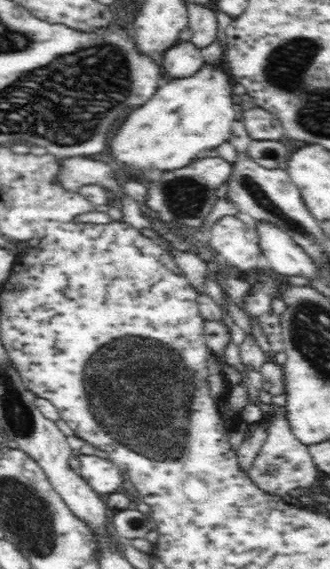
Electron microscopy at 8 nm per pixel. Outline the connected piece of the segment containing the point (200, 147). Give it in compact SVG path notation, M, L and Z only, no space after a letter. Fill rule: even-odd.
M223 61L218 64L203 63L197 73L189 77L173 77L163 86L159 86L155 95L151 96L147 103L131 111L131 115L125 119L121 129L111 139L111 155L125 163L125 169L129 175L139 175L139 167L159 167L163 171L173 171L179 167L189 165L199 155L199 151L216 149L221 143L225 143L231 135L235 109L231 93L231 79L224 70Z

